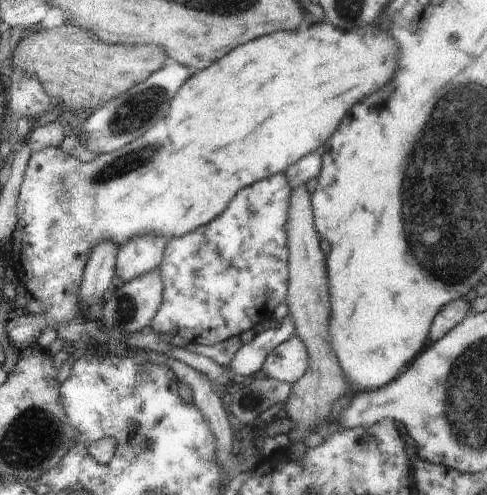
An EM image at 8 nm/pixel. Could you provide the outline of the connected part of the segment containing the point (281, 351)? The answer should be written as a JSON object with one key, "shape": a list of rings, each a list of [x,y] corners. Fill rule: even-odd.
{"shape":[[[294,334],[286,342],[274,347],[261,371],[266,377],[294,384],[306,372],[308,359],[306,345]]]}

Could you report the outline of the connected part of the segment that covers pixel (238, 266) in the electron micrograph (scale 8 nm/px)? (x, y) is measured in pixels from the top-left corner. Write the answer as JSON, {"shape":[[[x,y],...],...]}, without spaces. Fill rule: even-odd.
{"shape":[[[278,173],[238,191],[228,203],[226,212],[206,226],[200,226],[182,236],[168,238],[158,268],[163,282],[163,299],[149,330],[164,339],[212,346],[272,319],[274,308],[285,302],[289,287],[289,244],[286,232],[290,195],[291,188],[285,175]]]}

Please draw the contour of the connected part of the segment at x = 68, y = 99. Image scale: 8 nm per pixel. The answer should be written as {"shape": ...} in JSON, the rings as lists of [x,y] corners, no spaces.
{"shape":[[[50,24],[50,30],[40,30],[40,26],[34,30],[34,28],[30,28],[24,31],[22,40],[17,44],[12,53],[12,58],[15,62],[16,70],[24,70],[26,75],[30,77],[36,77],[39,80],[39,83],[42,85],[42,88],[51,96],[54,102],[60,102],[65,108],[70,108],[70,110],[76,110],[78,107],[84,108],[94,108],[99,109],[101,106],[108,104],[112,99],[115,99],[116,96],[123,95],[126,92],[129,92],[131,88],[138,84],[138,82],[144,82],[146,80],[146,76],[150,76],[154,70],[160,70],[163,67],[164,61],[168,58],[167,54],[163,50],[163,47],[156,45],[126,45],[122,46],[122,44],[116,44],[116,46],[112,46],[112,44],[102,44],[102,42],[98,42],[94,36],[90,36],[90,32],[86,32],[86,30],[82,30],[82,28],[76,28],[76,26],[70,26],[70,24],[64,24],[64,26],[60,26],[60,28],[52,28],[54,24]]]}

